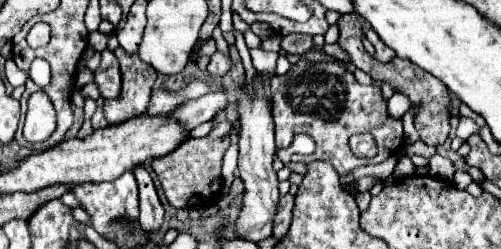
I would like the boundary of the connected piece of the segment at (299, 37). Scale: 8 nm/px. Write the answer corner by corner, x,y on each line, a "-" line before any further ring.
291,33
281,39
281,49
285,53
307,53
311,45
313,45
311,35
303,35
303,33

